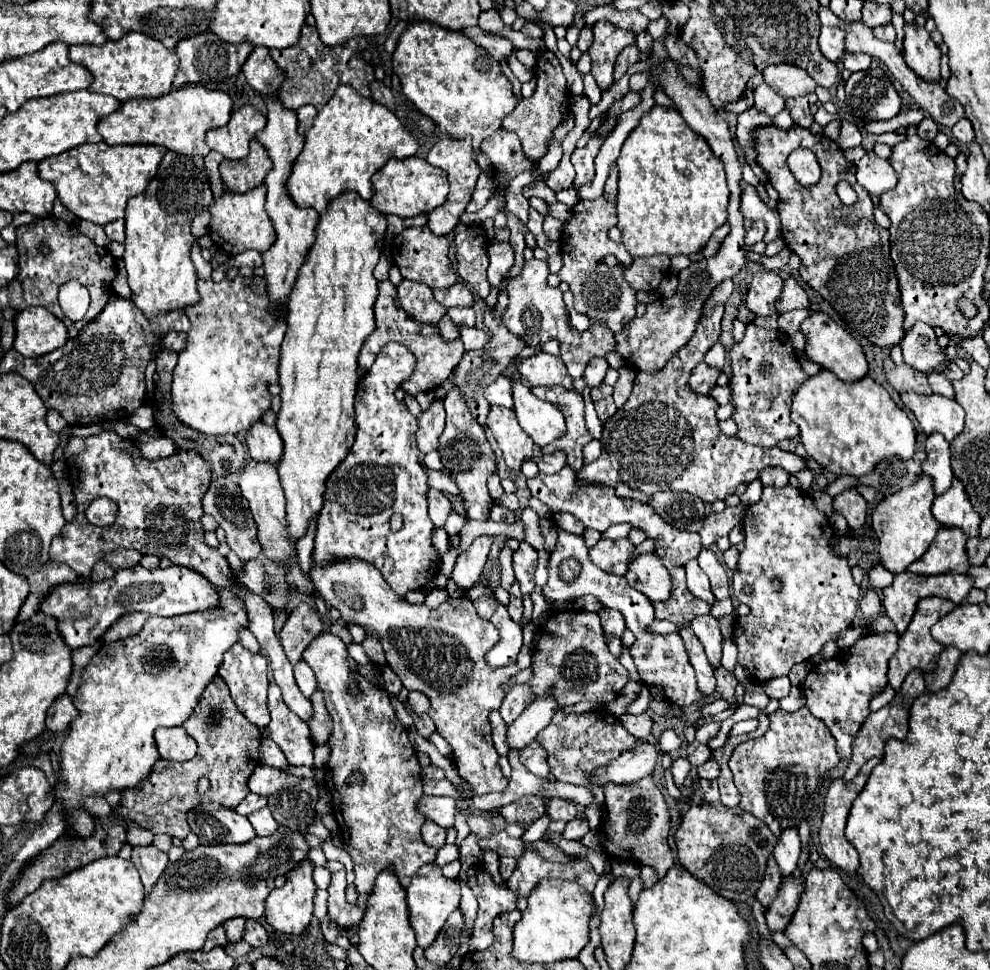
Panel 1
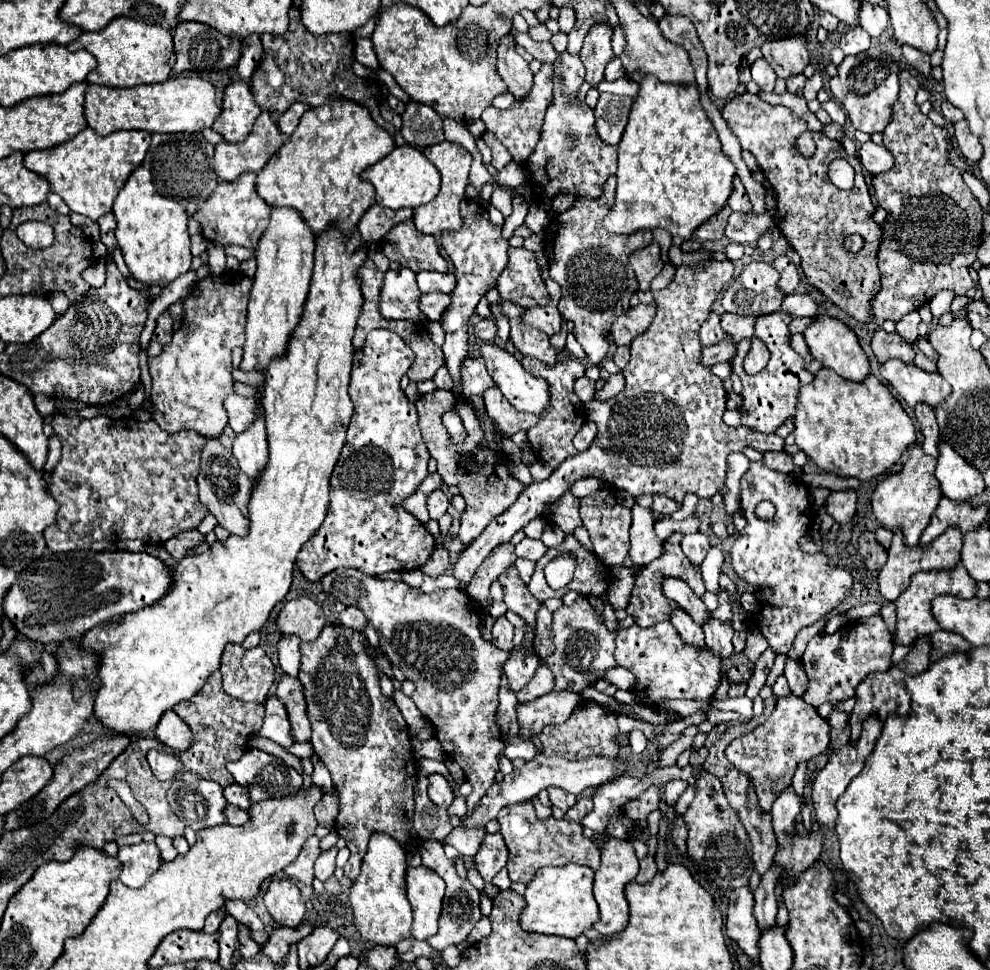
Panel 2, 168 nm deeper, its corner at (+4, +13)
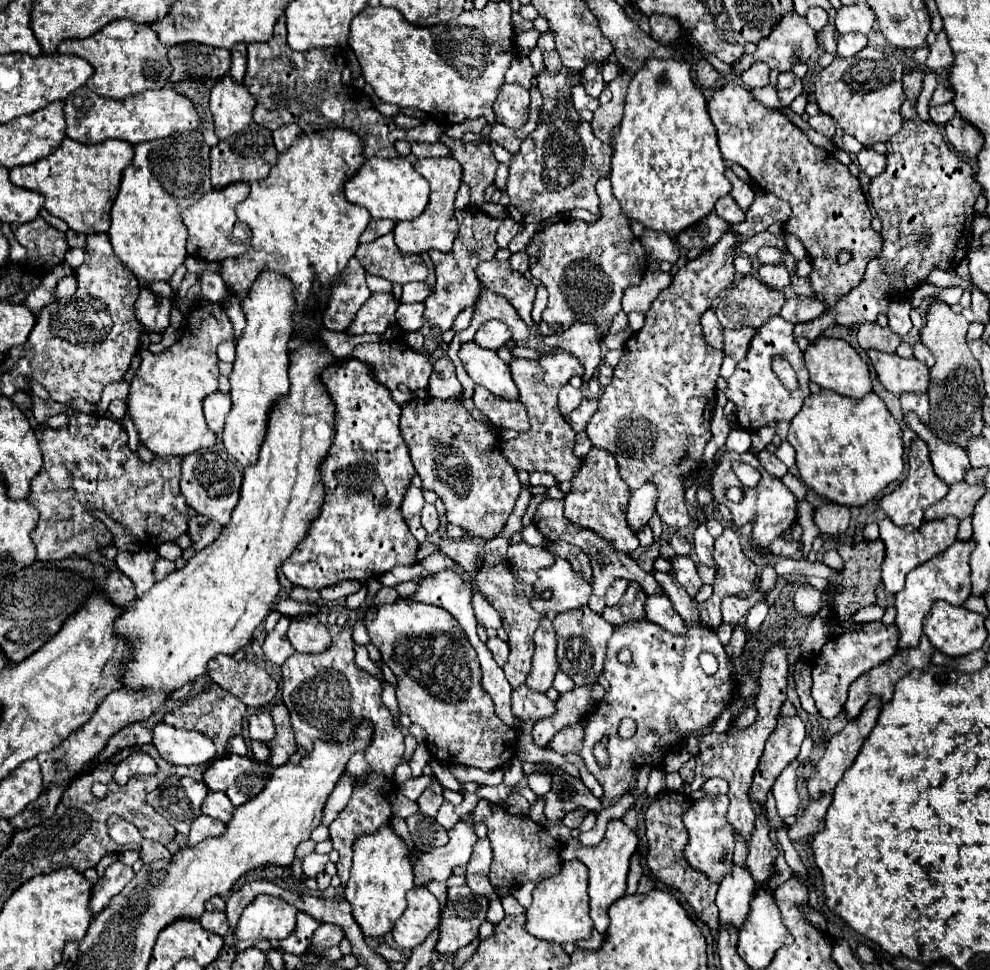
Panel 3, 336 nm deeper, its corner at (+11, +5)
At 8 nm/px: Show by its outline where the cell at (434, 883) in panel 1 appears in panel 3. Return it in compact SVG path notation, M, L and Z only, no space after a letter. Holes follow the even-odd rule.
M413 888L407 892L407 910L395 922L391 934L399 948L415 948L423 944L425 936L433 932L439 924L441 910L437 908L437 898L427 888Z

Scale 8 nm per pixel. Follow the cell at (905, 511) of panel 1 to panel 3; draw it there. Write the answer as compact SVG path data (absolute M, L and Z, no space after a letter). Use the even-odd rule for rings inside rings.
M919 436L913 438L913 444L911 444L911 448L909 448L907 458L909 458L909 472L907 472L907 478L905 478L905 480L901 482L901 486L897 486L893 492L885 494L885 496L881 498L881 502L879 502L879 506L883 508L883 512L885 512L897 526L907 526L907 524L911 524L911 526L919 528L921 522L923 522L923 512L925 512L925 508L931 506L931 504L935 504L935 502L939 502L941 498L945 498L947 492L949 492L949 486L947 486L943 480L939 480L937 474L933 472L933 464L931 464L931 460L929 460L929 448L927 448L927 444L925 444Z

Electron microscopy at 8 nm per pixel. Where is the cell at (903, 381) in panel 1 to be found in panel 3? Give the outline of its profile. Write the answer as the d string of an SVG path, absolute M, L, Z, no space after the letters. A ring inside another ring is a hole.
M863 322L859 326L857 340L863 350L877 348L881 352L895 352L901 342L901 336L897 336L889 326L879 326L877 322Z

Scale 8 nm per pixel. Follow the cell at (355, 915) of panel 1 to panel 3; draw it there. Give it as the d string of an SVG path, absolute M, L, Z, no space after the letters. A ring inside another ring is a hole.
M311 852L303 858L303 872L307 876L315 876L319 872L323 872L325 864L329 862L329 854L317 854L317 852Z

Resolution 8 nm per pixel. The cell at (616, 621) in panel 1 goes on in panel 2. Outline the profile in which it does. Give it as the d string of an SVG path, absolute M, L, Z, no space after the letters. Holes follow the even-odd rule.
M626 566L614 568L612 570L612 582L610 582L608 592L606 592L606 598L614 610L624 610L628 606L632 588L634 588L632 568L626 568Z

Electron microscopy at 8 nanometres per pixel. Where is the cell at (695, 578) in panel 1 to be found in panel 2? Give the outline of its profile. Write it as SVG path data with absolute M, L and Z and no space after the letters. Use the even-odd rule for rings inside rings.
M696 532L696 534L688 534L684 536L684 542L682 542L682 552L686 554L686 558L690 560L692 566L700 566L706 552L710 548L710 540L706 534L702 532Z

